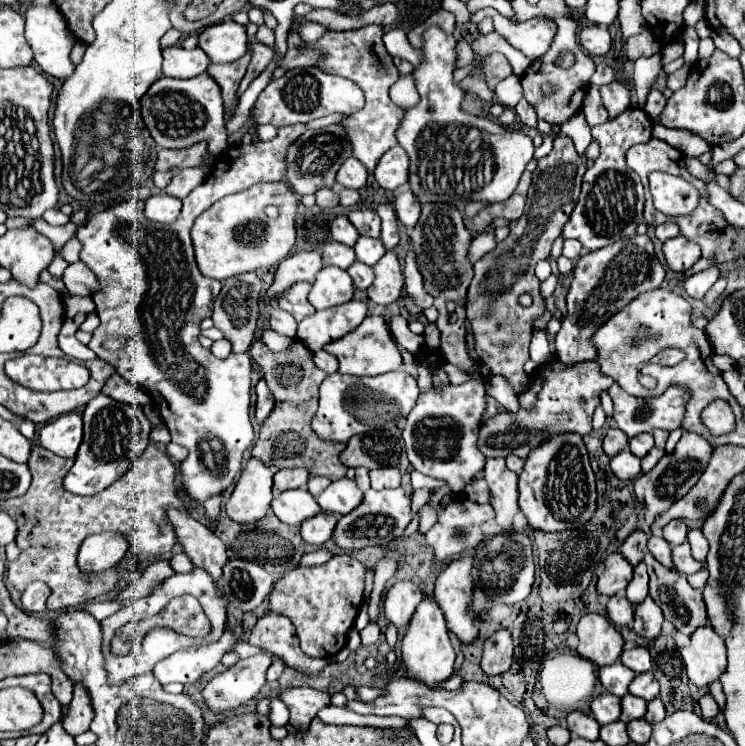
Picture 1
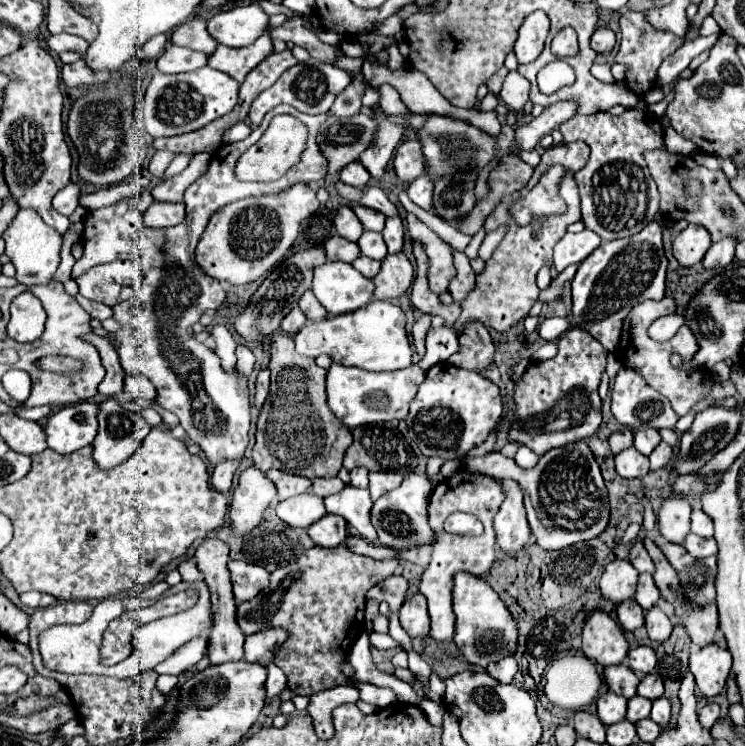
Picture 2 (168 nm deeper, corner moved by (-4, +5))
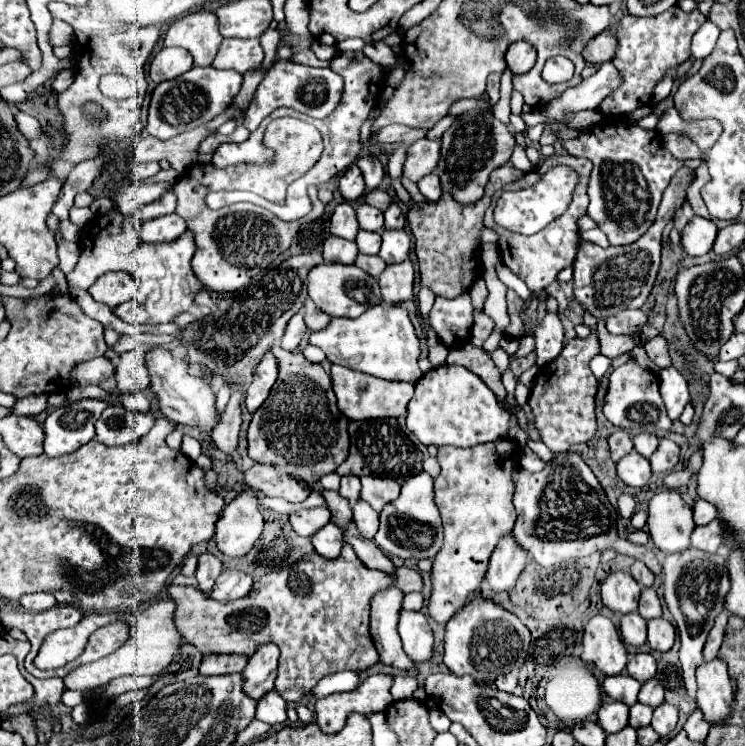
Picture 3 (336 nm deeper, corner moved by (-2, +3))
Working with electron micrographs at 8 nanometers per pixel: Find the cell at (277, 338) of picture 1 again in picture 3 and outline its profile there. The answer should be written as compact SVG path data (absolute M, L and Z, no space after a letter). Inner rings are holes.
M377 304L359 318L331 318L327 328L311 332L309 344L321 348L331 364L339 364L377 378L417 380L421 376L417 366L417 358L421 354L419 340L407 310L401 306Z

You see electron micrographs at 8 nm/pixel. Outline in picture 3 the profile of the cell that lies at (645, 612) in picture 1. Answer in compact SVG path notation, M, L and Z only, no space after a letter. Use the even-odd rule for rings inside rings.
M653 618L653 620L647 620L647 628L649 628L649 636L647 636L647 642L653 650L659 650L659 652L667 652L673 642L675 642L675 628L669 620L665 618Z

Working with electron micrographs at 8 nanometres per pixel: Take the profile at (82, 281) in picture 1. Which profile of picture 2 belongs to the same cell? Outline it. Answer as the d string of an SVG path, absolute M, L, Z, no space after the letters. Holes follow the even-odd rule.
M109 262L95 266L83 276L79 276L77 284L79 284L79 294L83 294L85 298L107 306L115 306L121 300L129 300L137 292L137 288L141 286L141 270L135 262Z

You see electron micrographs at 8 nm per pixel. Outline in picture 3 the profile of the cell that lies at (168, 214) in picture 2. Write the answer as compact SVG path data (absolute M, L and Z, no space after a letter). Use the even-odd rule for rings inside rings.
M167 214L167 216L159 216L143 222L141 238L147 244L161 244L167 240L179 238L185 230L187 230L187 224L179 214Z

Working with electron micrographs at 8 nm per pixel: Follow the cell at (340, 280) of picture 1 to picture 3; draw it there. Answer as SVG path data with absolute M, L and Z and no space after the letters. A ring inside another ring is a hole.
M323 262L315 266L309 272L309 298L329 316L345 316L345 318L357 318L371 306L381 302L379 284L373 276L363 272L361 268L345 266L345 264L331 264Z

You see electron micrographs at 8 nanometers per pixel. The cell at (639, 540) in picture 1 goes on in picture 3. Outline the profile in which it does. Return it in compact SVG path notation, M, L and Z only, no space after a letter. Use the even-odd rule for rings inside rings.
M635 560L633 566L631 566L631 576L641 584L641 586L653 586L653 572L641 562L641 560Z

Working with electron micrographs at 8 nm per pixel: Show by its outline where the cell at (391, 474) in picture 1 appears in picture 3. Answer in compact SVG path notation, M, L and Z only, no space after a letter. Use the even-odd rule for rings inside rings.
M363 476L361 478L361 500L369 502L371 508L381 512L385 504L395 500L399 496L399 482L393 478L383 478L383 476Z

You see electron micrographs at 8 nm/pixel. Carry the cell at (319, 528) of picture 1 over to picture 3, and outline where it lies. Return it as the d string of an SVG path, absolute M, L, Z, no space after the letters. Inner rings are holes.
M327 524L311 536L315 550L325 558L337 558L343 546L343 532L335 524Z

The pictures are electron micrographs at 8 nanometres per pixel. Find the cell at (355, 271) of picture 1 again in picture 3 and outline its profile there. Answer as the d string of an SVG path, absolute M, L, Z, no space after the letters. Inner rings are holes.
M359 254L357 256L357 260L355 260L355 264L361 268L361 270L365 270L367 274L371 274L373 278L379 278L379 274L385 270L385 262L379 258L379 256L365 256L365 254Z

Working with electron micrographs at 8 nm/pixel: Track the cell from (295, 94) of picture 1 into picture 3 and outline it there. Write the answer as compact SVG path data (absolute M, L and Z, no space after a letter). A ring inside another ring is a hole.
M277 60L275 66L263 78L263 82L257 86L251 106L243 116L243 126L247 126L253 132L265 116L269 116L273 110L281 106L295 108L311 118L327 118L339 104L341 88L343 88L343 78L335 74L331 68L311 68L311 66L293 64L289 60Z

